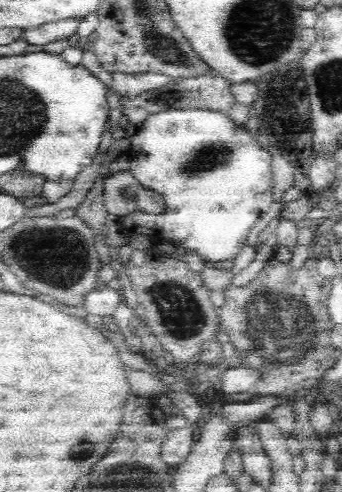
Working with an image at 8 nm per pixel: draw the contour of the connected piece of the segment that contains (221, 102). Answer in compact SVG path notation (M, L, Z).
M214 71L210 72L209 75L171 80L166 86L146 91L144 94L140 94L138 98L122 96L120 102L123 105L128 104L128 106L136 106L136 108L145 108L150 115L162 112L166 108L213 109L216 112L228 114L230 106L236 104L236 102L232 102L233 98L230 94L230 86L232 86L232 83L228 79L224 79L222 73Z

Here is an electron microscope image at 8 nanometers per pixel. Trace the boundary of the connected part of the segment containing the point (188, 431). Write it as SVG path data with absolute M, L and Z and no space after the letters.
M194 426L172 429L167 432L166 438L162 443L160 456L162 460L170 467L175 469L191 453L194 444L193 437Z

